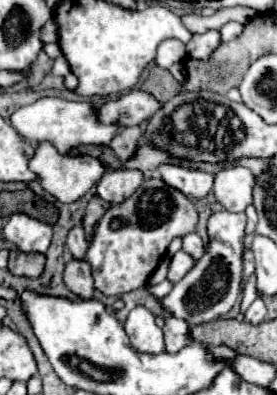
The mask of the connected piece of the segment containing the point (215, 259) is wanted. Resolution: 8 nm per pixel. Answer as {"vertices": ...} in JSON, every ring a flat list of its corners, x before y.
{"vertices":[[218,211,208,219,208,247,204,255,194,263,194,267,182,277,172,291,158,299,162,309,174,317,184,319,190,327,214,321,226,315,240,295,242,283,242,251,244,251,244,229,246,229,246,213,230,213]]}

